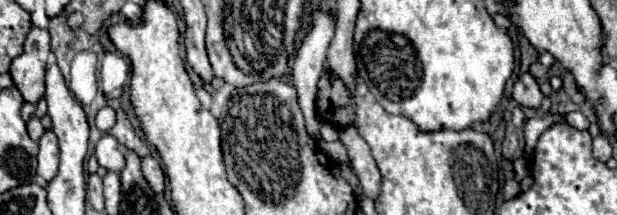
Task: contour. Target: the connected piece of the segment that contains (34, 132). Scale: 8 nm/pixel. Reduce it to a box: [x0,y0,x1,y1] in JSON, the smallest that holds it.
[28,114,44,142]

